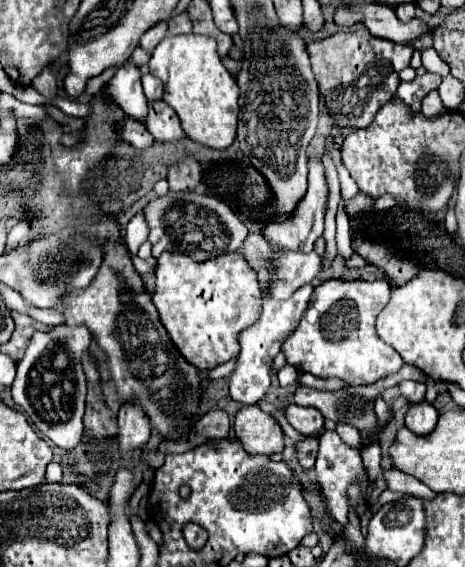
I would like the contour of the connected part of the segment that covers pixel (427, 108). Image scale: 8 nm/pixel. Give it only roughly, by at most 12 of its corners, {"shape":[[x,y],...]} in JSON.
{"shape":[[438,91],[422,99],[422,113],[428,117],[448,111]]}

